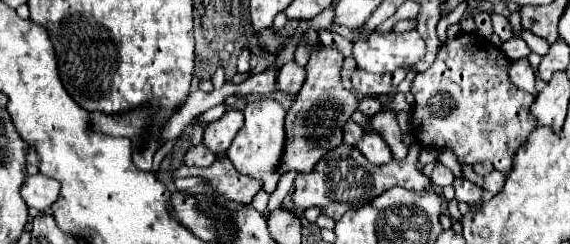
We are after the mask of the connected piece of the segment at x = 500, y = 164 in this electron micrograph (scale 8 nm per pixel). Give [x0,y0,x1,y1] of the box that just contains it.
[410,33,536,175]

